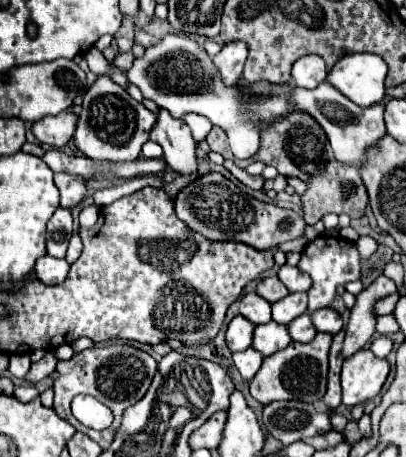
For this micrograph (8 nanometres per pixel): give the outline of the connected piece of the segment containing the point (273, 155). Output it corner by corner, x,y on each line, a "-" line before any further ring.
294,112
294,114
286,116
284,120
280,120
276,126
272,126
270,130
262,132
260,150
250,160
234,158
234,154
228,148
228,138
226,138
224,130
220,130
216,126
210,130
206,142
212,152
218,152
224,158
230,158
240,168
246,168
250,162
260,160
264,164
274,166
278,170
278,174
282,174
286,178
296,176
296,178
304,180
308,190
302,194
302,210
304,210
304,220
308,224
316,224
322,216
326,216
330,212
348,214
350,218
364,216
364,210
368,206
368,194
366,194
364,182
360,178
360,172
356,168
344,168
342,162
336,162
326,134
318,126
318,122
314,122
308,114

